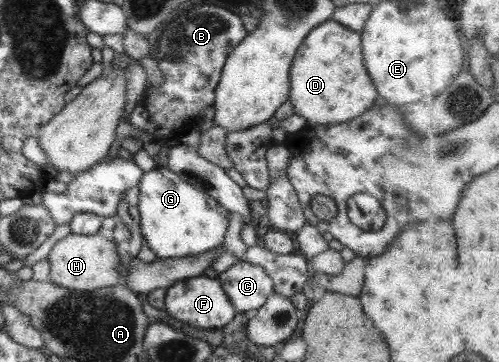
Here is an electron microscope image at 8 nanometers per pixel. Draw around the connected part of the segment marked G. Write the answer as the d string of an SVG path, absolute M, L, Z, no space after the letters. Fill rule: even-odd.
M160 166L143 172L137 187L140 234L156 258L191 257L223 244L229 222L227 210L208 194Z

